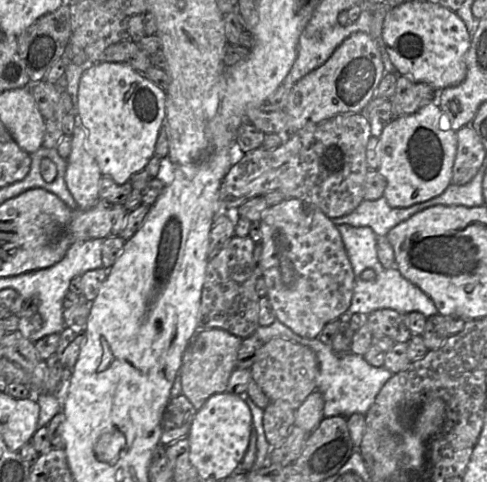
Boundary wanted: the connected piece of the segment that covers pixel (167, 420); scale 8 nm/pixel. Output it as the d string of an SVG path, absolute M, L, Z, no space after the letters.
M184 395L171 398L163 414L159 443L168 446L187 437L196 412Z

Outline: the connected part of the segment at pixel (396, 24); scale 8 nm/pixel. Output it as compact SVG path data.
M405 1L391 8L384 20L383 41L398 75L424 82L438 92L462 83L467 74L466 54L471 36L457 12L426 1Z

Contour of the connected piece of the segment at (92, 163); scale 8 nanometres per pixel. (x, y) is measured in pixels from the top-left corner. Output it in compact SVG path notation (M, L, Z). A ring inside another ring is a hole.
M75 126L71 152L67 158L65 182L77 208L88 210L99 201L99 183L102 174L88 147L85 127Z

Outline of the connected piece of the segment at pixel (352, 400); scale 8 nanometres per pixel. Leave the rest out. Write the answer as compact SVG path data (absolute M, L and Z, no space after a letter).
M275 320L269 326L258 326L255 335L263 343L273 338L287 339L310 347L319 362L319 375L317 377L317 389L324 398L324 418L343 416L347 419L354 413L365 414L383 385L393 375L388 369L374 367L367 363L362 355L351 352L345 354L336 353L330 345L322 343L319 339L307 339L295 334L290 328Z

